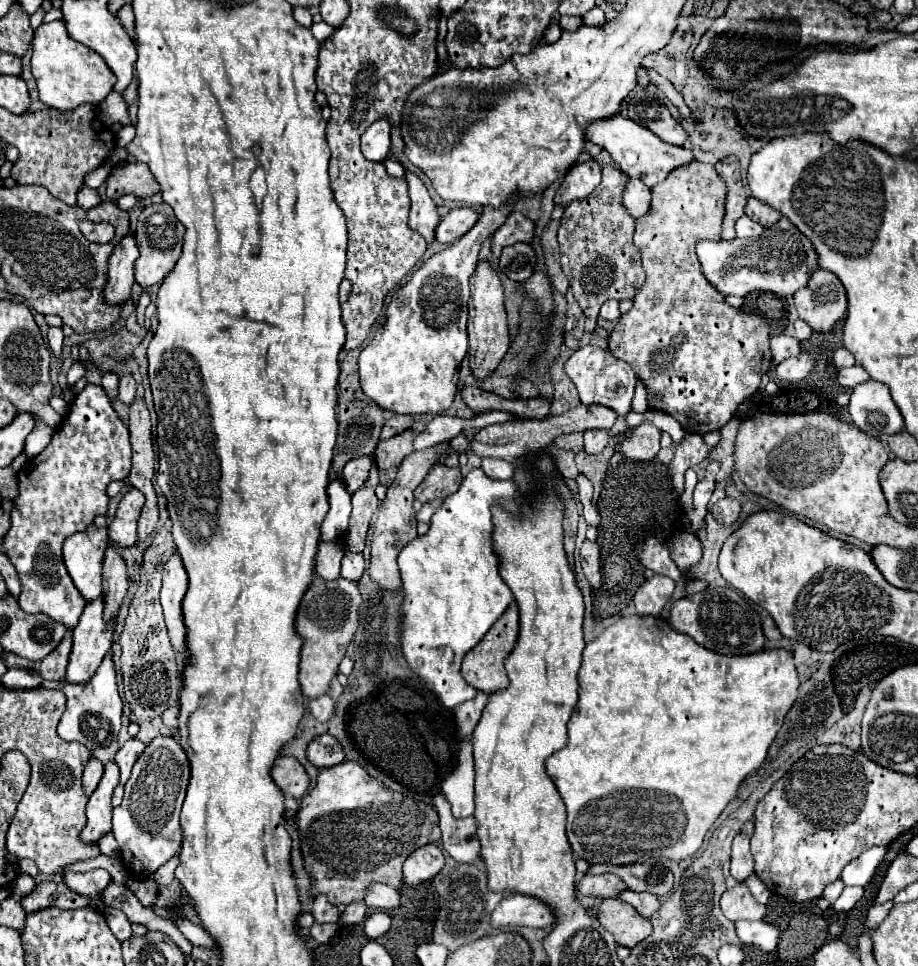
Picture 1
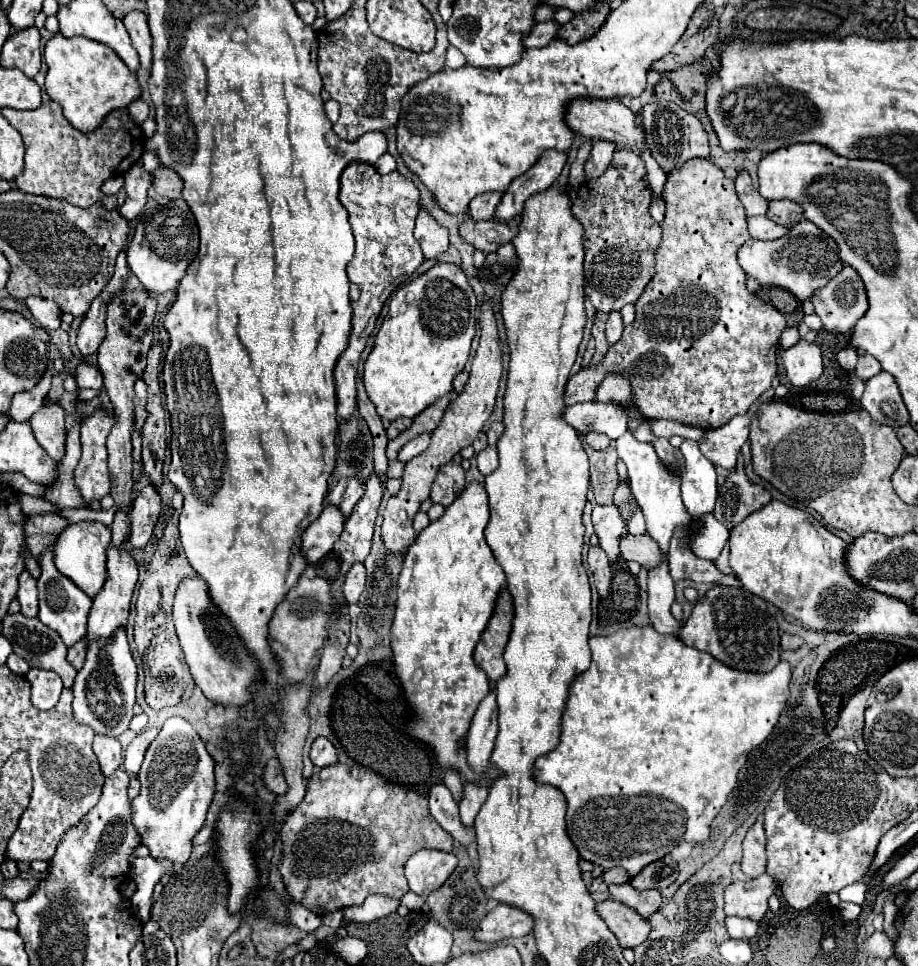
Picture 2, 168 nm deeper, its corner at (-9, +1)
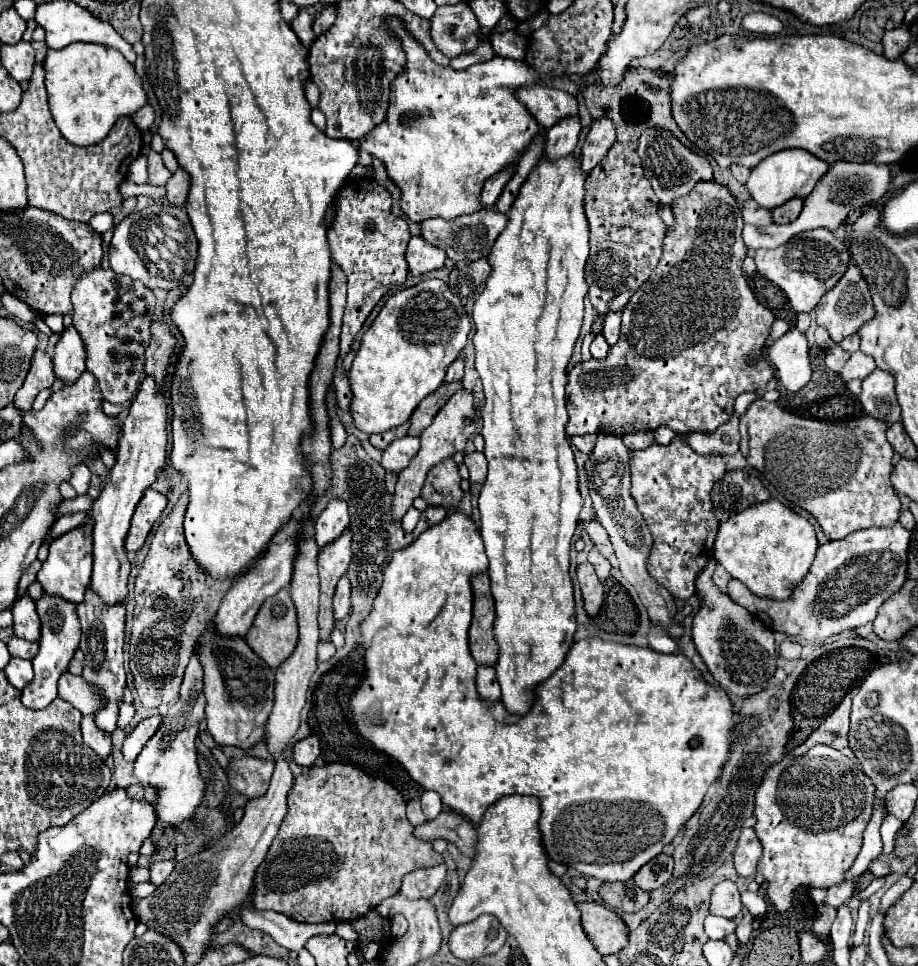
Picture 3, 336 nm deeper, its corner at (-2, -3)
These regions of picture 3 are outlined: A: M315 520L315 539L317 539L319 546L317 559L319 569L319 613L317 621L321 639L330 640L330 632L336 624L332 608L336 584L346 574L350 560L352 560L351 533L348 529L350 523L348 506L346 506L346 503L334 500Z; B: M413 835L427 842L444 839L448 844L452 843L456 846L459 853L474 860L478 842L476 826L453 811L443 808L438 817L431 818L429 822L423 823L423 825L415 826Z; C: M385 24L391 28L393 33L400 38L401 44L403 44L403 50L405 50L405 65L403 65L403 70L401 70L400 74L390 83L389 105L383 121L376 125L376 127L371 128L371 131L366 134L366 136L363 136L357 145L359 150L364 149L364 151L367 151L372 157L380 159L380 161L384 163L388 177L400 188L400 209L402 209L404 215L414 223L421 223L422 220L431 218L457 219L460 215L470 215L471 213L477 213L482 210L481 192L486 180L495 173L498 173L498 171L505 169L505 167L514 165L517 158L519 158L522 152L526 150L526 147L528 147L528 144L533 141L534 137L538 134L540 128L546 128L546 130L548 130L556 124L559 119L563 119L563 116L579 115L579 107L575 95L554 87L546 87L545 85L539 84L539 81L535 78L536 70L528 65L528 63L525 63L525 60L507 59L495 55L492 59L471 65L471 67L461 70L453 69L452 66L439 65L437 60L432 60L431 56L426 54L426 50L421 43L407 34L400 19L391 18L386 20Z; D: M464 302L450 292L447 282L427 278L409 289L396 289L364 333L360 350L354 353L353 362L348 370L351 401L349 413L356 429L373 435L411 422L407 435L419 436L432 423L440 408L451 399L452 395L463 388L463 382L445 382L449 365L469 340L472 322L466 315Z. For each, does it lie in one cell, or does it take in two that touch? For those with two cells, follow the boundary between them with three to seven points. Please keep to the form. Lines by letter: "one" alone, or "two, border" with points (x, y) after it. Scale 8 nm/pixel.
A: two, border (347, 528), (332, 542), (319, 548)
B: one
C: two, border (538, 84), (516, 86), (513, 89), (513, 94), (541, 127)
D: two, border (444, 382), (418, 404), (409, 416), (409, 421)

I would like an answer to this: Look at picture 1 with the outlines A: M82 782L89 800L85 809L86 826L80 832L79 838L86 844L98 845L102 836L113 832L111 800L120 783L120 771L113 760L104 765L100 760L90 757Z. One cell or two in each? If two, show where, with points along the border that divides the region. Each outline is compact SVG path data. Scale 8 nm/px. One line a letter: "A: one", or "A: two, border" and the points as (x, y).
A: two, border (104, 765), (101, 777), (89, 796)

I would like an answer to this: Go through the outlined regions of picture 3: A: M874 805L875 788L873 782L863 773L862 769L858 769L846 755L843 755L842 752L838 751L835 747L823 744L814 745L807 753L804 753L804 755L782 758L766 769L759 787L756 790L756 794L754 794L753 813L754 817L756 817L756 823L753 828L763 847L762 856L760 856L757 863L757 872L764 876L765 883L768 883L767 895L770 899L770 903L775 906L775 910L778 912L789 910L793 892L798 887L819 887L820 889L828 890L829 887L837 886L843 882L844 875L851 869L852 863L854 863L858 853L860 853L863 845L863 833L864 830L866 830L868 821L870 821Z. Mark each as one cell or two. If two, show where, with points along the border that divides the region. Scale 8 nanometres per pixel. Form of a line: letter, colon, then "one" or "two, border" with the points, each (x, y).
A: one

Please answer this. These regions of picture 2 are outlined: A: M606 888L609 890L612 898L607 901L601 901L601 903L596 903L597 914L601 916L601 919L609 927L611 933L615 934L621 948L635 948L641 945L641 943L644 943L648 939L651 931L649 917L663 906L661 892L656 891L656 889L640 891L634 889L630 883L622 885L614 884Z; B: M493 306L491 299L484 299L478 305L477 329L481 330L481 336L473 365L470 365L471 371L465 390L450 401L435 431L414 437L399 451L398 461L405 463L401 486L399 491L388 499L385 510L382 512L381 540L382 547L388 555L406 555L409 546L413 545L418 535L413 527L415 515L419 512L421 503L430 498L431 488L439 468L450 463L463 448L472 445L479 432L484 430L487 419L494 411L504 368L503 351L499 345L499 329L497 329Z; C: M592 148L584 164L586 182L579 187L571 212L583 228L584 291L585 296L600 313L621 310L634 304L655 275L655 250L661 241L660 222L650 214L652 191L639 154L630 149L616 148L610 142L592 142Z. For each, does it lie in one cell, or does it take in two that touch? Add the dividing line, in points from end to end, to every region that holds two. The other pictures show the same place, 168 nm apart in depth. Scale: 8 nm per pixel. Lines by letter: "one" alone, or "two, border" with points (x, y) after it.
A: two, border (612, 898), (631, 906), (648, 920)
B: two, border (430, 432), (430, 439), (426, 447), (419, 454), (413, 456), (406, 464)
C: two, border (616, 148), (606, 169), (597, 178), (586, 181)

